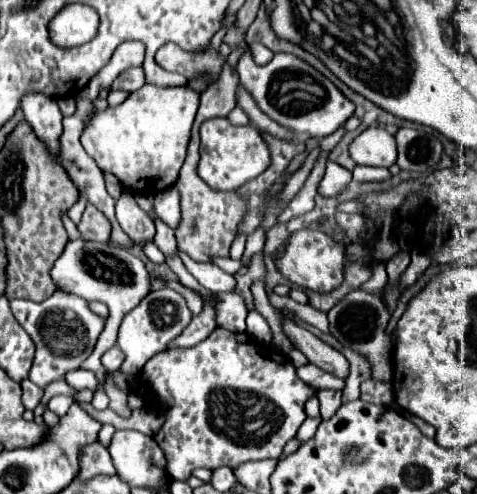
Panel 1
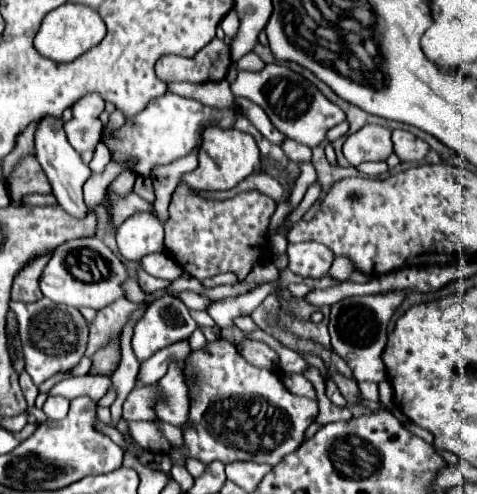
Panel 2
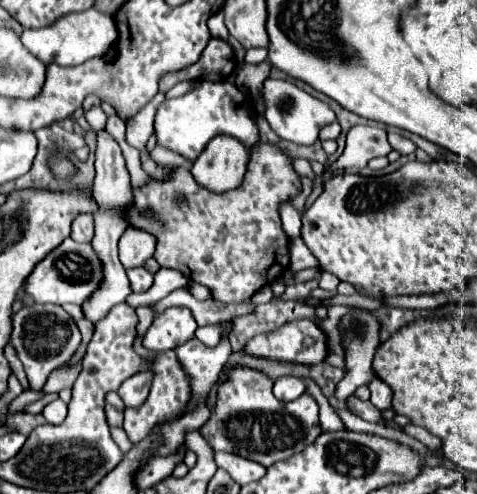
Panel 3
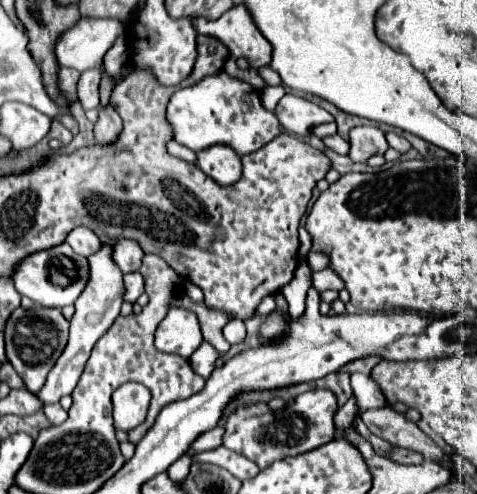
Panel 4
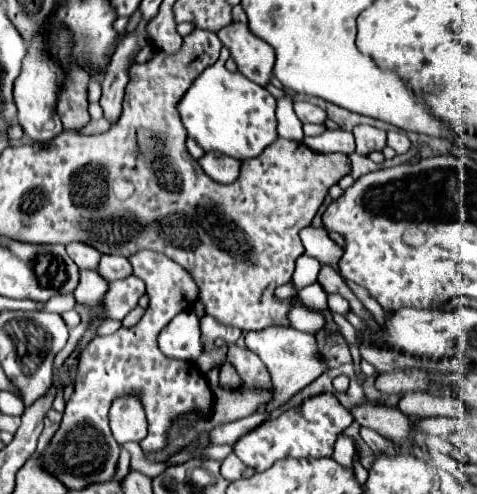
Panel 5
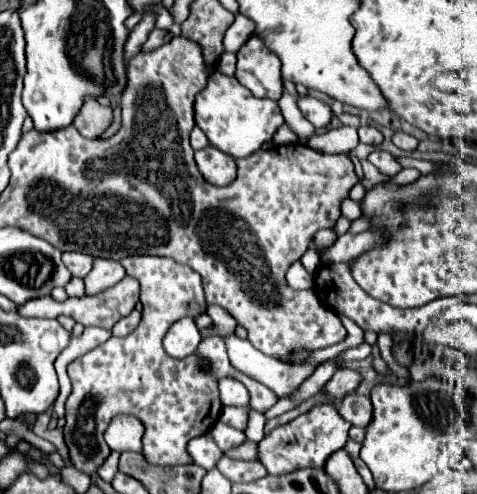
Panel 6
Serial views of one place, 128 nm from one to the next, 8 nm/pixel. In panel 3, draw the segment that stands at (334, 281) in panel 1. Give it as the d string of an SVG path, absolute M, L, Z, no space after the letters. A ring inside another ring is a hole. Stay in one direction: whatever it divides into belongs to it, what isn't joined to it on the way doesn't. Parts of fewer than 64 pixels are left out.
M294 238L290 240L290 270L298 272L304 268L312 268L318 266L318 260L312 256L312 252L308 250L308 246L302 242L302 238Z

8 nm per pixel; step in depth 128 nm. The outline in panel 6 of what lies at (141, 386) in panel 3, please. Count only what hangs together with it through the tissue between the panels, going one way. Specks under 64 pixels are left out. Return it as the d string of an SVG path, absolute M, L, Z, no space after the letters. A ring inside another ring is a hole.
M116 416L110 426L104 432L104 440L114 452L126 452L142 450L142 434L144 426L138 418L134 416ZM204 434L200 438L194 438L190 444L188 444L188 452L190 456L194 458L194 464L210 470L212 466L216 466L218 458L222 456L220 448L214 444L212 436L210 434Z

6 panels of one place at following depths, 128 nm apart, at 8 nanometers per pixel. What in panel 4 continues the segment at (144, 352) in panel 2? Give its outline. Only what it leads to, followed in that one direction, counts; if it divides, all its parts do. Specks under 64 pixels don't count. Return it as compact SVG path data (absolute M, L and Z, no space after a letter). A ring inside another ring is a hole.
M172 308L156 330L156 348L160 352L178 354L186 360L202 344L198 316L186 308Z

